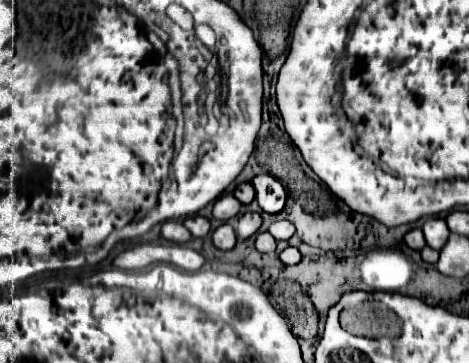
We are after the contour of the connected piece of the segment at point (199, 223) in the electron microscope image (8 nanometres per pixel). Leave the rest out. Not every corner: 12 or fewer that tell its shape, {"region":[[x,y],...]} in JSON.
{"region":[[191,215],[183,225],[193,237],[205,237],[211,229],[201,215]]}

